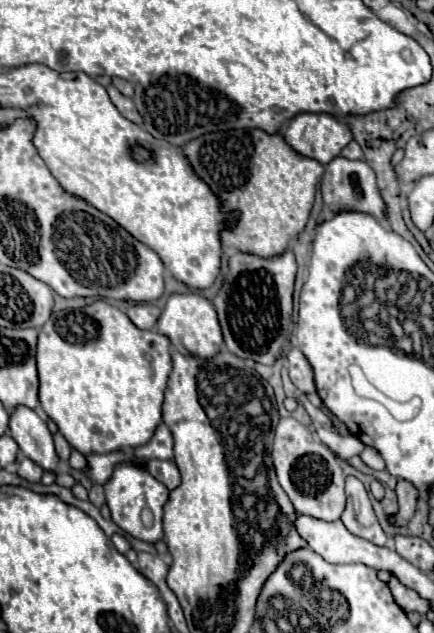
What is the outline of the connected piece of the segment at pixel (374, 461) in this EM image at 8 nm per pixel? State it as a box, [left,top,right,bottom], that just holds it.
[360,447,384,469]

